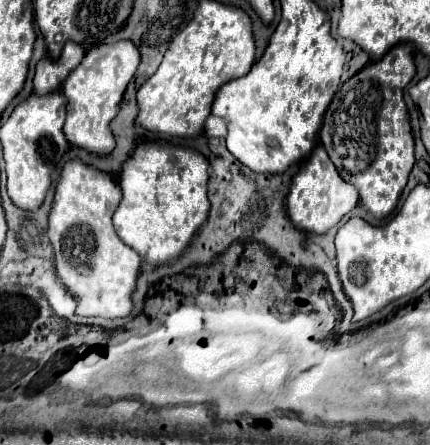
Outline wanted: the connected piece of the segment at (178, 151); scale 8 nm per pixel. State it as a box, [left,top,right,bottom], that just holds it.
[113,143,209,267]

